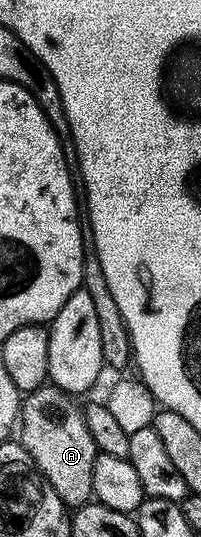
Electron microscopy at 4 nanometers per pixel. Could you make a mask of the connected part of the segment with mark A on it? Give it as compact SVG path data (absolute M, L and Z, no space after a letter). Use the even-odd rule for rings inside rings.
M51 384L27 391L20 407L18 441L43 478L58 492L69 508L93 501L94 460L98 453L96 441L88 427L83 409L76 407L77 399Z

